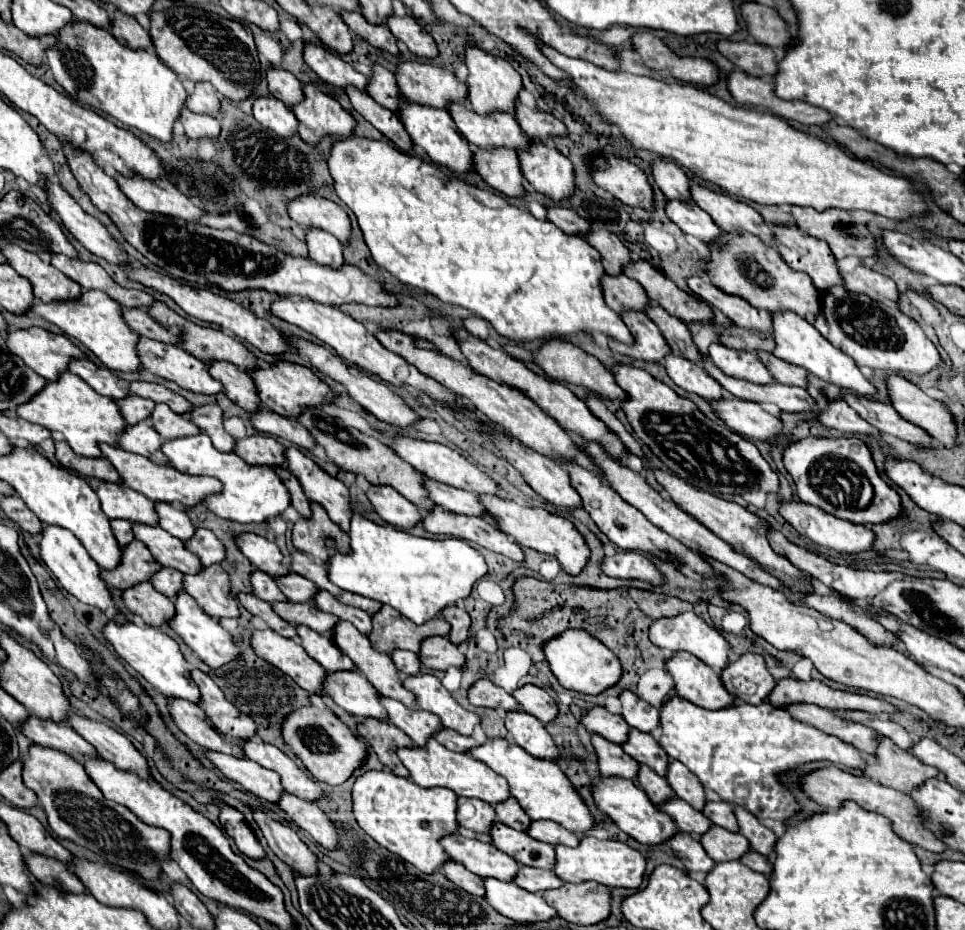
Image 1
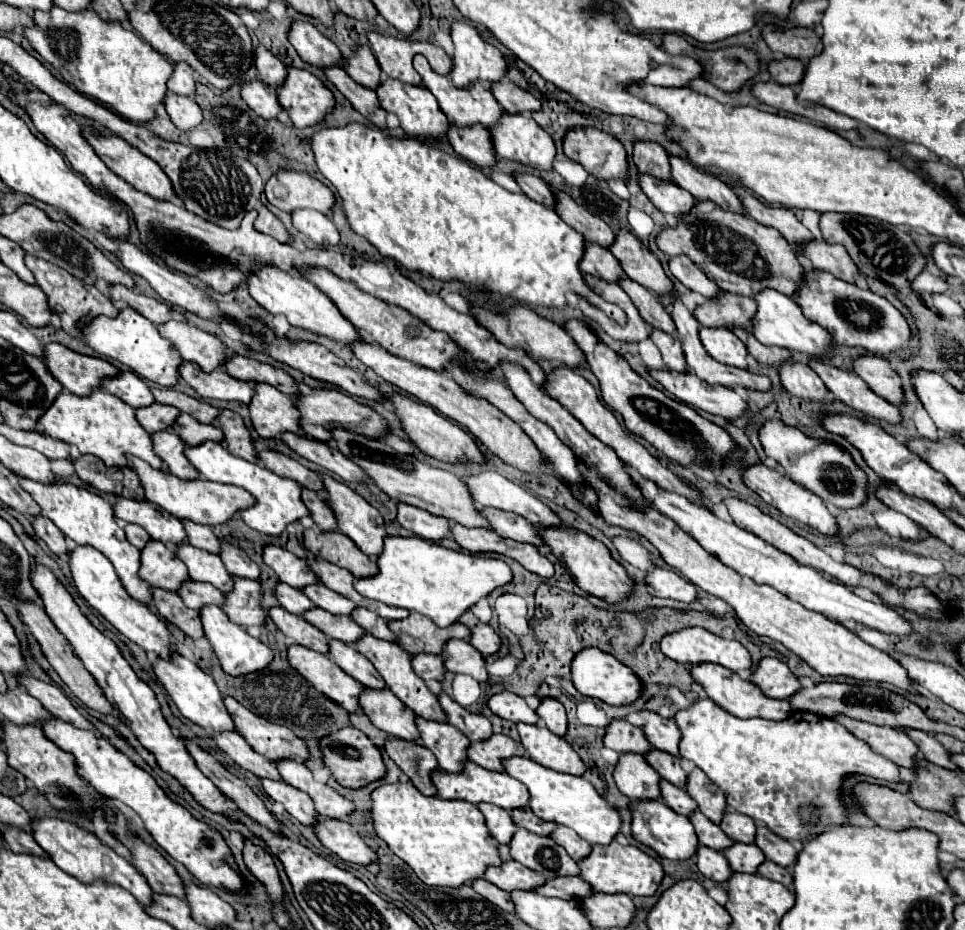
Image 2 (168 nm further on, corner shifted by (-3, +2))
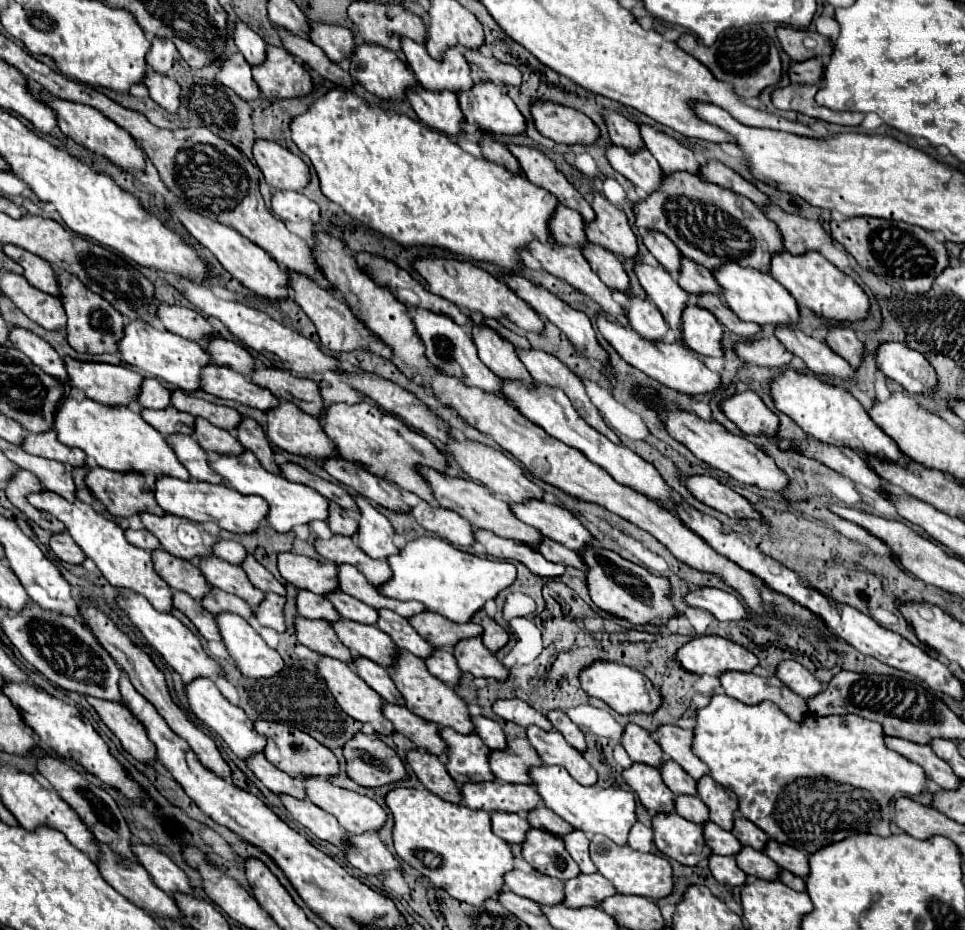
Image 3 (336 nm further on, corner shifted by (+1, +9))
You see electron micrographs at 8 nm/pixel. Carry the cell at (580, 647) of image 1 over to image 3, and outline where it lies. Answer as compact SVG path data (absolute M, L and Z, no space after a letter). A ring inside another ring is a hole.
M604 659L592 661L590 665L586 665L580 671L580 683L582 683L582 689L590 697L602 699L604 703L608 703L608 707L612 707L616 713L622 713L622 715L628 715L628 713L634 713L634 711L652 713L652 711L656 711L660 707L658 689L654 689L652 683L648 687L648 681L646 681L646 677L642 673L632 669L632 667L614 663L614 661L604 661Z

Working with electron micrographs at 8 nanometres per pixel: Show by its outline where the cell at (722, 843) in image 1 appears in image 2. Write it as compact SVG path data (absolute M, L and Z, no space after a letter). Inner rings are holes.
M738 842L726 848L724 856L728 858L734 872L746 872L746 874L756 874L758 866L766 860L756 844L738 844Z

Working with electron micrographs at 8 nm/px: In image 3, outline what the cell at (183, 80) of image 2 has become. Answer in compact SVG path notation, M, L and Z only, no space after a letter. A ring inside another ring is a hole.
M156 37L152 41L150 53L146 55L146 61L148 61L148 65L150 65L152 71L158 71L162 75L170 75L176 57L178 57L178 49L174 47L174 43Z

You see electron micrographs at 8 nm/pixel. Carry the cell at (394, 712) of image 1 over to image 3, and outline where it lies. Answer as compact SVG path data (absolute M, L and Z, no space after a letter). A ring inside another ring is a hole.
M444 727L440 735L446 743L446 769L456 783L494 779L488 765L490 749L476 737L476 733L462 735L450 727Z

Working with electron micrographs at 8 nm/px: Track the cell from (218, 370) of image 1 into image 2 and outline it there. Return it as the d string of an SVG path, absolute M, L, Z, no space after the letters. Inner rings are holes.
M256 384L256 394L248 408L254 430L262 438L280 438L284 432L304 436L304 432L300 432L300 412L296 402L274 386Z

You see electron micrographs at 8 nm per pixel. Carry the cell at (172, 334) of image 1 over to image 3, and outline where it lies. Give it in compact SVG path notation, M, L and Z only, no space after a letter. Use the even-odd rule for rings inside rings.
M210 337L212 341L204 341L204 347L206 353L210 353L210 359L212 363L216 365L222 365L222 367L228 367L236 373L242 373L248 377L248 373L252 373L254 369L254 361L250 357L250 353L236 341L226 341L226 339L220 339L220 337Z

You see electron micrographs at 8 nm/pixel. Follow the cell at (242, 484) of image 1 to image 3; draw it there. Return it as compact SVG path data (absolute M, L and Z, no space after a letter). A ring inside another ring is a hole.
M244 451L240 455L224 455L224 453L214 453L210 455L208 461L210 469L214 469L226 485L230 485L232 489L240 491L240 493L254 493L260 495L268 501L270 505L270 513L266 513L266 521L280 533L290 531L294 525L302 525L302 523L310 523L314 519L322 519L326 521L328 517L328 501L326 497L322 497L320 493L314 493L314 489L310 489L308 485L298 485L298 483L290 483L288 479L284 479L282 475L274 475L270 471L266 471L258 459L254 457L252 451Z

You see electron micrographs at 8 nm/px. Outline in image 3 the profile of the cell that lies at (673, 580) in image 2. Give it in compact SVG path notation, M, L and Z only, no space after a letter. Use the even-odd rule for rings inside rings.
M702 587L702 589L688 591L682 599L690 607L710 611L718 621L738 621L738 619L748 617L748 611L738 601L738 597L734 593L726 593L722 589Z

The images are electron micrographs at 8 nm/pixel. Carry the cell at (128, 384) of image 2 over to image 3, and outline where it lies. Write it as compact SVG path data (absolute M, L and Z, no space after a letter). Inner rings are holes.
M144 379L138 389L136 401L140 407L164 409L170 405L170 389L162 385L158 379Z

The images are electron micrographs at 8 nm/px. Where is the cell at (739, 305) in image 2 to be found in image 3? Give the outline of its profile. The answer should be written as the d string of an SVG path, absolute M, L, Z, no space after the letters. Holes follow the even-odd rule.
M682 257L682 269L680 269L678 285L694 297L700 297L700 293L718 293L722 297L722 293L718 289L718 281L714 281L714 273L696 265L694 261L690 261L686 257Z

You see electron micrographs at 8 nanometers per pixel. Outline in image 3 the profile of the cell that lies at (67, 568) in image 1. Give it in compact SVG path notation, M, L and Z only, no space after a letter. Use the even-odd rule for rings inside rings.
M116 589L116 605L120 611L124 611L128 615L128 619L134 623L134 627L140 629L140 633L144 635L144 639L148 641L148 645L160 653L164 657L164 661L176 671L180 673L180 677L184 679L184 683L196 679L196 677L210 677L214 673L222 673L220 665L216 661L212 661L198 637L192 635L192 631L188 627L184 627L176 617L172 617L170 613L162 613L162 611L156 611L142 595L136 595L134 591L130 589Z

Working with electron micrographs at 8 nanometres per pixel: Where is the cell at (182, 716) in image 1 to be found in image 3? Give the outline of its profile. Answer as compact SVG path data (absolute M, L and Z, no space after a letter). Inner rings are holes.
M254 753L246 759L248 769L252 769L252 773L272 791L272 793L288 793L296 799L306 799L304 793L304 785L302 779L294 779L286 773L282 773L280 769L276 769L266 757L264 753Z

